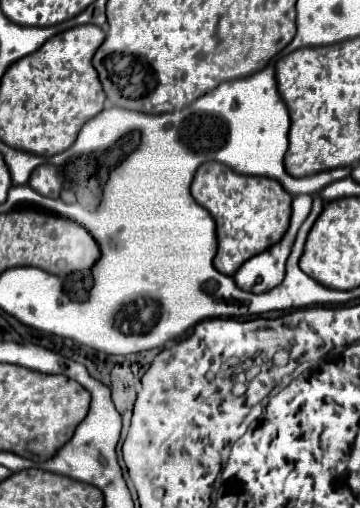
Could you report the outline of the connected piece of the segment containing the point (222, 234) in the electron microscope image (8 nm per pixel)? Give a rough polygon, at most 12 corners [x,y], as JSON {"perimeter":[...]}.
{"perimeter":[[208,161],[192,183],[234,275],[278,243],[292,195]]}

